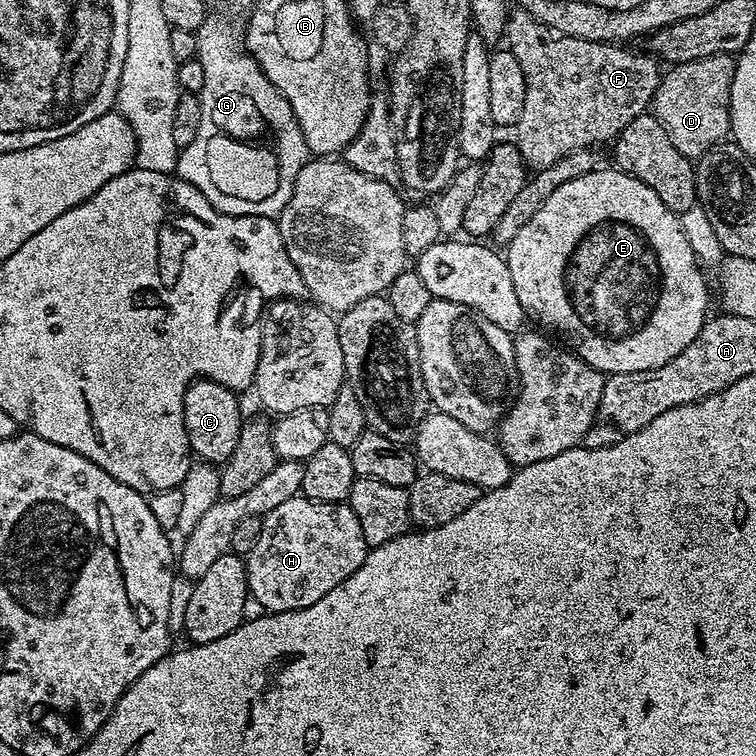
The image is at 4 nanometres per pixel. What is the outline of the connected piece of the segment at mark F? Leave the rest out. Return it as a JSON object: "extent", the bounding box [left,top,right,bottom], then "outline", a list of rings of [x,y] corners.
{"extent":[506,6,662,173],"outline":[[[519,6],[513,7],[508,13],[506,48],[518,58],[522,74],[526,74],[526,102],[522,106],[522,118],[518,118],[514,126],[514,143],[533,173],[554,166],[571,152],[596,146],[592,144],[607,145],[615,141],[616,135],[626,130],[626,126],[634,122],[634,118],[649,111],[660,85],[662,68],[659,68],[661,65],[655,55],[647,51],[631,52],[628,46],[621,46],[616,42],[565,36]]]}

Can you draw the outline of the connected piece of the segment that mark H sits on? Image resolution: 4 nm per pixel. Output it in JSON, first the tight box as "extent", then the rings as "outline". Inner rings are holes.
{"extent":[246,494,369,613],"outline":[[[303,494],[290,498],[290,502],[282,502],[282,506],[274,506],[262,518],[262,534],[258,534],[258,546],[246,557],[248,566],[248,591],[251,596],[262,602],[265,613],[289,612],[302,610],[306,606],[314,606],[318,598],[330,594],[334,586],[346,582],[358,566],[364,564],[369,554],[366,538],[362,538],[362,526],[358,526],[358,518],[347,503],[319,504],[317,500],[308,500]]]}

